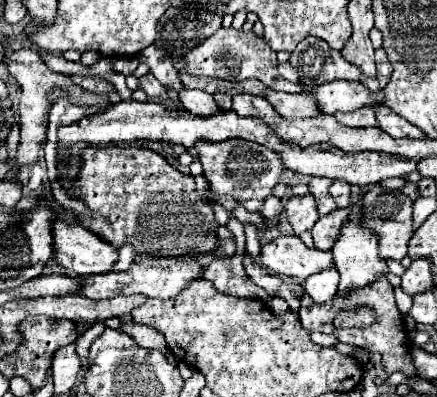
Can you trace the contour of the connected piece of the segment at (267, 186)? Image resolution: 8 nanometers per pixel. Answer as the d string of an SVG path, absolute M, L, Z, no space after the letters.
M228 140L228 142L198 142L196 152L204 166L204 178L210 184L210 190L216 194L234 196L248 212L260 212L264 198L270 196L272 188L280 182L280 174L284 170L278 154L268 150L262 144L246 142L246 140Z

